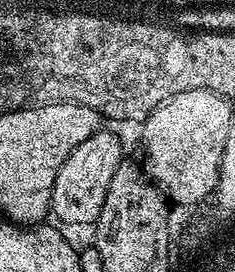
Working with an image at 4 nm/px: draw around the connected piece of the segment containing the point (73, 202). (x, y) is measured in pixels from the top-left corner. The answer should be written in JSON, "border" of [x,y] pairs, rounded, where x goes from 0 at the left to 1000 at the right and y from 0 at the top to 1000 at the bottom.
{"border":[[[430,474],[366,504],[366,518],[323,537],[298,577],[281,577],[272,603],[238,625],[217,787],[238,787],[260,805],[260,824],[294,820],[306,835],[404,824],[434,783],[434,739],[451,739],[468,662],[485,654],[485,636],[528,581],[528,540],[485,485]]]}

